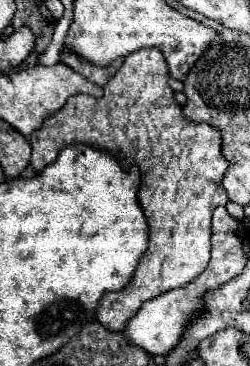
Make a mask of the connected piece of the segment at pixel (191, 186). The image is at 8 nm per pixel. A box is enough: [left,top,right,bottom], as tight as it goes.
[31,48,229,332]

